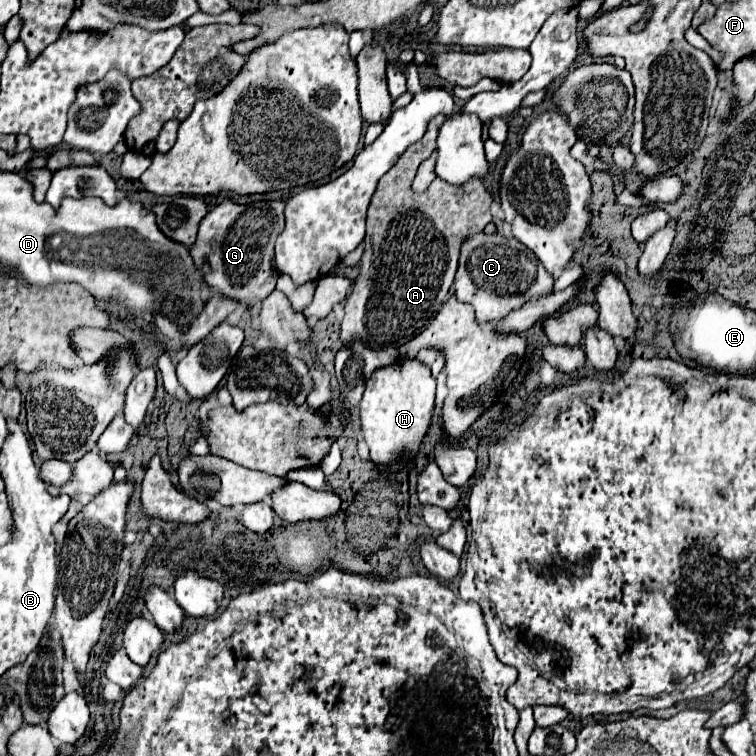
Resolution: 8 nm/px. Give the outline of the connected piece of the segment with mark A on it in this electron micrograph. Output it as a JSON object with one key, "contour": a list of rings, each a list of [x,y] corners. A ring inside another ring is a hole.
{"contour":[[[434,116],[428,122],[428,132],[416,142],[408,146],[408,152],[400,156],[400,160],[394,164],[392,172],[386,172],[376,186],[376,192],[372,196],[372,206],[368,206],[368,218],[366,218],[366,238],[364,238],[364,254],[358,264],[358,276],[354,278],[354,284],[346,296],[344,304],[344,320],[342,320],[342,342],[350,344],[352,340],[364,340],[370,348],[390,346],[400,342],[402,338],[414,336],[420,328],[424,328],[432,316],[440,310],[440,304],[444,304],[448,290],[452,286],[456,268],[458,268],[458,256],[460,256],[460,244],[464,236],[482,232],[486,224],[492,222],[490,204],[492,196],[484,188],[482,180],[468,180],[468,184],[462,184],[462,188],[452,188],[452,184],[436,178],[424,194],[412,192],[412,180],[416,176],[416,170],[420,162],[426,160],[426,154],[432,154],[436,146],[438,128],[442,126],[446,116]]]}

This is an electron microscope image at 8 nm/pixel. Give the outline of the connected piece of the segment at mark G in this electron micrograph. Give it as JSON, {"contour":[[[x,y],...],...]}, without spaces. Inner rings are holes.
{"contour":[[[224,200],[220,206],[212,208],[200,222],[196,242],[190,250],[194,266],[200,270],[204,262],[210,262],[210,272],[204,282],[218,290],[218,294],[236,300],[250,308],[254,314],[262,300],[276,288],[278,274],[274,272],[274,242],[284,230],[284,204],[286,202],[254,202],[254,204],[234,204]],[[204,232],[208,240],[204,240]]]}

